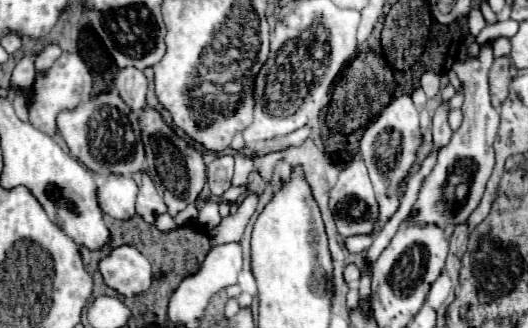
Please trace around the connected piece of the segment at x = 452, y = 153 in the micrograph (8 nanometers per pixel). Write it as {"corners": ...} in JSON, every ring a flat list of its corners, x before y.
{"corners":[[487,42,487,46,481,46,475,58,467,58,465,62,453,62,451,66,451,70,457,74,465,90,465,102,461,106,463,124,451,136,451,142,439,150,437,166,427,176,419,192,419,198,415,202,415,208,419,210,419,214,413,218,419,224,439,224,441,228,447,228,451,232,457,224,467,222,469,214,477,208,483,196,485,184,495,164,493,142,499,130,499,112,491,108,491,102,489,102,487,74,489,74,491,62,493,62,493,42]]}

